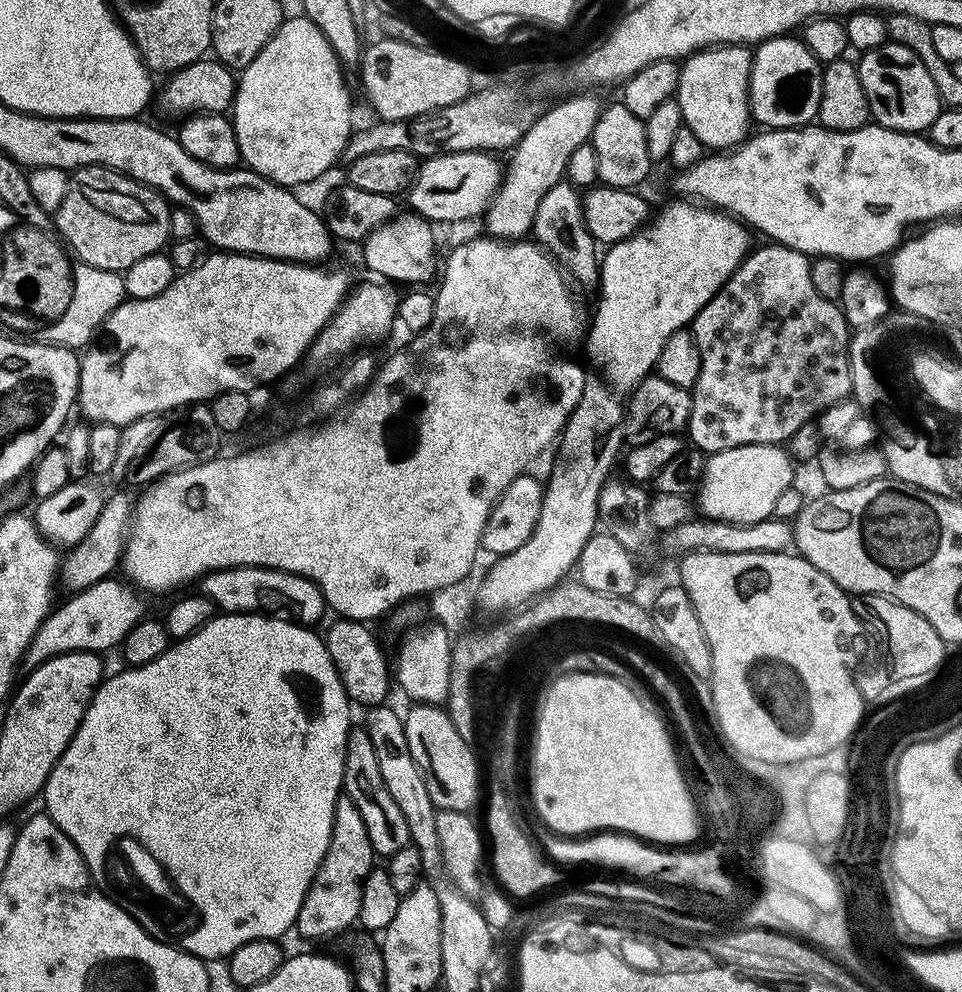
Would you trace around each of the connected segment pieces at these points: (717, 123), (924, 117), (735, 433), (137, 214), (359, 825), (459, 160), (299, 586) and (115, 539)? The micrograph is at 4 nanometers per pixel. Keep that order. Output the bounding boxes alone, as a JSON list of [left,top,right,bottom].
[[674,44,753,150],[858,42,942,134],[686,242,850,454],[53,165,171,272],[295,794,374,940],[407,152,504,223],[198,568,326,626],[60,492,134,593]]

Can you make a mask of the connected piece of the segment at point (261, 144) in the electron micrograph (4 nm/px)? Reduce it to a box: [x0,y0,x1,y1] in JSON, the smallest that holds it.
[230,14,354,190]

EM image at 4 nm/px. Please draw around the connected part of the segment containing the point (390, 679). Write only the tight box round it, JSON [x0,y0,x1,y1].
[323,619,394,710]

